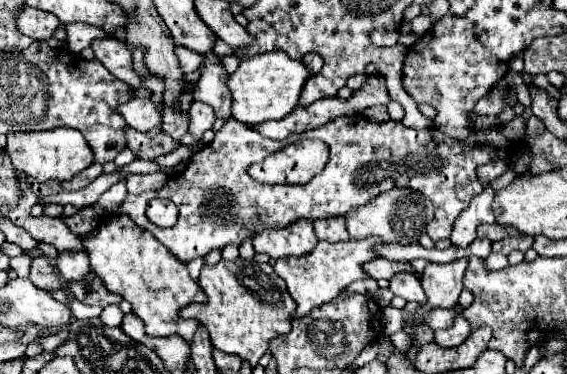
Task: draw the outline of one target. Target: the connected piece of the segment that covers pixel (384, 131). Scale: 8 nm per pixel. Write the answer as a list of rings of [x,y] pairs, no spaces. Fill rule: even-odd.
[[[343,115],[307,133],[295,135],[295,139],[297,137],[321,139],[329,147],[327,167],[307,185],[257,183],[247,169],[263,161],[269,153],[289,145],[291,139],[267,139],[231,117],[217,131],[215,139],[189,159],[187,169],[169,177],[167,185],[159,191],[159,197],[171,199],[179,209],[179,219],[171,229],[161,229],[147,219],[145,209],[151,201],[149,193],[127,195],[119,211],[125,211],[135,223],[151,231],[183,263],[189,263],[199,255],[207,255],[211,249],[223,249],[227,243],[239,245],[265,227],[285,227],[301,217],[315,221],[319,217],[345,215],[349,209],[365,205],[381,191],[411,187],[433,201],[435,217],[427,225],[427,233],[436,243],[450,237],[455,219],[469,207],[471,199],[481,193],[481,183],[473,167],[491,163],[493,159],[511,161],[519,155],[516,144],[504,136],[502,126],[488,130],[474,128],[465,141],[457,141],[435,127],[413,129],[395,121],[373,123],[365,119],[365,115]]]

